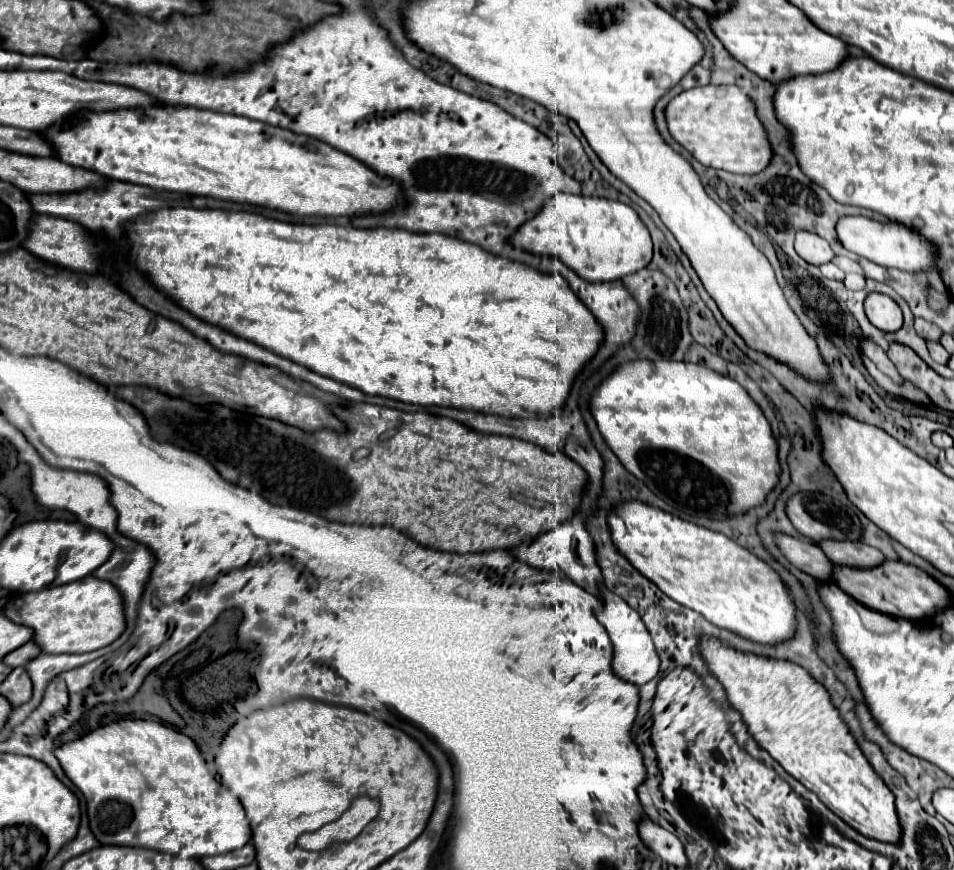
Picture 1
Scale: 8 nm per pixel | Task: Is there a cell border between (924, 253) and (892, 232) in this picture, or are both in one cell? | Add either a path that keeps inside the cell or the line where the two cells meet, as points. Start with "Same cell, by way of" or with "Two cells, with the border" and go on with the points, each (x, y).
Same cell, by way of (909, 244)

